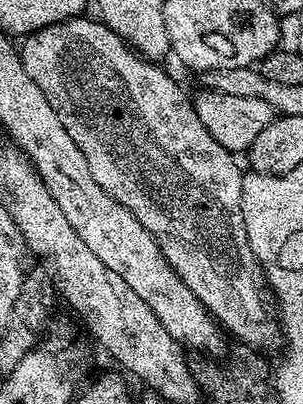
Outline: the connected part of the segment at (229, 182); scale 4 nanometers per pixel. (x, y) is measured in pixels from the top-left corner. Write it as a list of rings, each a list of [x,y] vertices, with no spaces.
[[[88,18],[67,19],[27,36],[18,47],[26,73],[46,93],[46,101],[58,113],[62,129],[70,133],[70,141],[82,149],[94,181],[142,221],[160,242],[168,264],[190,285],[190,293],[202,301],[221,328],[246,347],[277,346],[282,339],[278,311],[268,280],[246,237],[242,217],[245,172],[236,164],[237,156],[210,137],[206,125],[198,121],[190,95],[160,68],[163,66],[145,59],[104,22]]]

